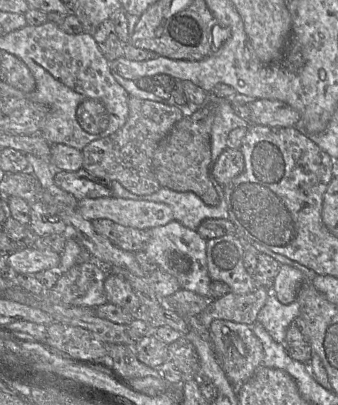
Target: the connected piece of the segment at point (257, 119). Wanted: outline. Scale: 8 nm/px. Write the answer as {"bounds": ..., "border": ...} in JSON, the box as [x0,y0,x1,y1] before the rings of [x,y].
{"bounds":[249,99,300,128],"border":[[[259,99],[250,103],[249,125],[263,125],[273,128],[294,127],[300,121],[300,114],[288,104],[272,99]]]}

